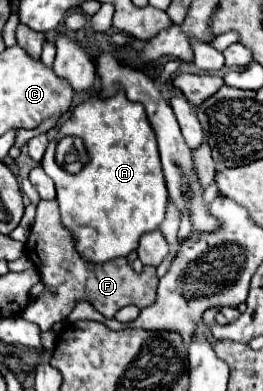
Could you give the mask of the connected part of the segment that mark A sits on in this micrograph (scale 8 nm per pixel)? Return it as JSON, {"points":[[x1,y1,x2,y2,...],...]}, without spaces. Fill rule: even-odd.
{"points":[[122,92,106,100,94,96,78,104,50,140,42,168,56,184,62,224,74,234,78,252,90,262,104,264,112,258,128,256,138,248,140,236,156,230,164,220,168,192,156,136,144,106,130,102],[64,136,78,136,88,148,90,162,78,174,68,174,54,160,56,142]]}

